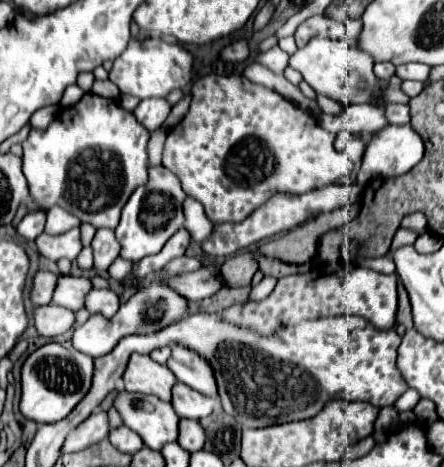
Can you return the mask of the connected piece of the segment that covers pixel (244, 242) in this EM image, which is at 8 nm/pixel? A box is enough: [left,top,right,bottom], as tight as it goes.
[201,184,361,256]

